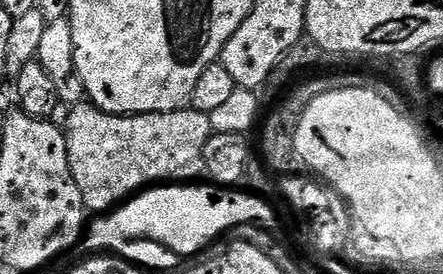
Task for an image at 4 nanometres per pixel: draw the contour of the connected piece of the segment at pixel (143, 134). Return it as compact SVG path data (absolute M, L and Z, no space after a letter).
M87 100L81 102L79 106L71 107L67 113L68 119L62 122L64 139L66 140L66 152L70 160L70 172L74 176L74 184L78 184L78 192L82 192L85 211L105 210L105 212L108 212L117 204L123 203L129 196L135 195L137 192L143 191L145 188L151 187L161 180L196 180L199 179L196 177L201 177L204 174L204 149L206 148L208 139L214 133L211 117L207 114L191 108L171 110L169 114L108 114Z

